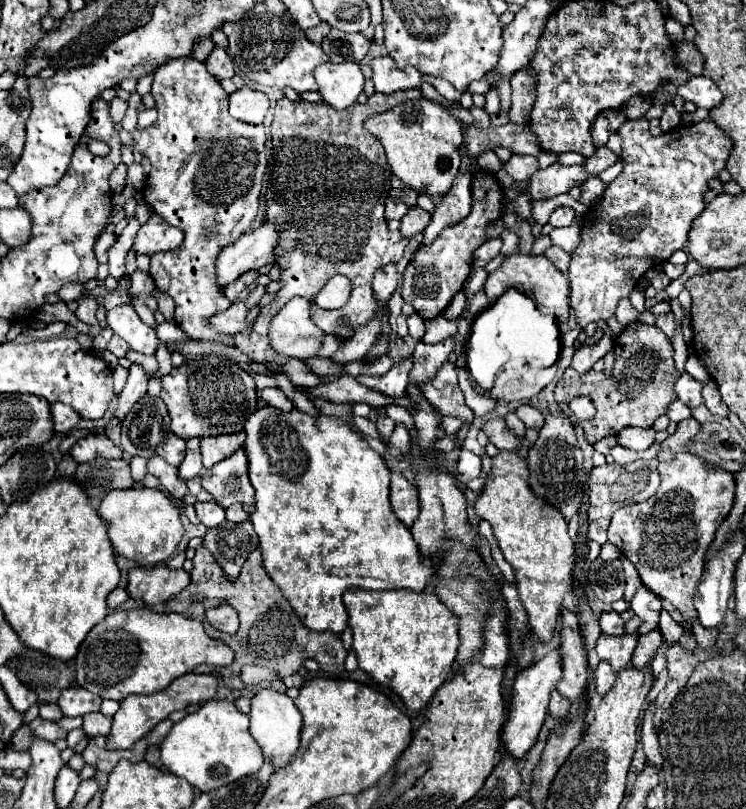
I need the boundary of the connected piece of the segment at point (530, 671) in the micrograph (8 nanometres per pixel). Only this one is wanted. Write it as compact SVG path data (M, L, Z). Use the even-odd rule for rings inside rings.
M554 649L548 653L544 659L536 661L528 669L522 669L514 683L512 683L512 695L510 695L510 705L508 705L508 717L504 723L502 731L502 751L504 755L512 755L514 761L522 761L524 755L530 751L530 747L538 741L538 733L542 729L542 723L548 713L548 701L552 689L556 689L556 681L562 675L560 667L560 651Z

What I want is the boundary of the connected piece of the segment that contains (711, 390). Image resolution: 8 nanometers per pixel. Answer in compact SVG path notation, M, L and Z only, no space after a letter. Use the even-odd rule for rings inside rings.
M710 379L706 381L704 389L702 389L702 395L704 395L704 405L714 413L714 415L720 415L720 417L726 417L728 415L728 407L724 407L724 401L720 399L720 393L718 393L718 387L716 383Z

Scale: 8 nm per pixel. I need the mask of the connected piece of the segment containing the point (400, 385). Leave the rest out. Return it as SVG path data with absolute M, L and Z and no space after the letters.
M412 355L404 359L398 367L392 367L386 375L376 377L376 375L358 375L356 380L366 387L382 391L386 397L400 399L406 395L406 385L408 385L408 373L412 369Z

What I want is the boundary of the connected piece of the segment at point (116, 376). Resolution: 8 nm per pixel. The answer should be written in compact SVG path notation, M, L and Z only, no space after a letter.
M117 365L112 370L114 391L115 391L116 395L119 395L122 392L122 390L126 384L128 374L129 374L128 369L123 368L120 365Z

